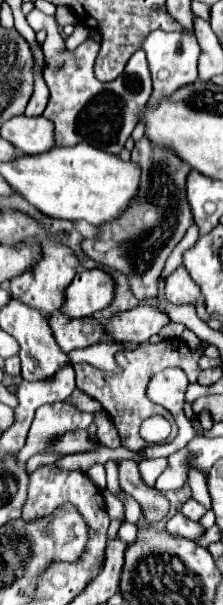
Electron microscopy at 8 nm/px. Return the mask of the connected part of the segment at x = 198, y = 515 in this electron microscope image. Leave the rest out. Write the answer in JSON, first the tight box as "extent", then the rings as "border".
{"extent":[181,500,207,520],"border":[[[189,500],[189,502],[185,502],[183,504],[183,508],[181,508],[181,512],[187,516],[187,518],[191,518],[191,520],[201,520],[203,518],[203,514],[207,512],[207,508],[203,506],[203,504],[199,504],[197,500]]]}

